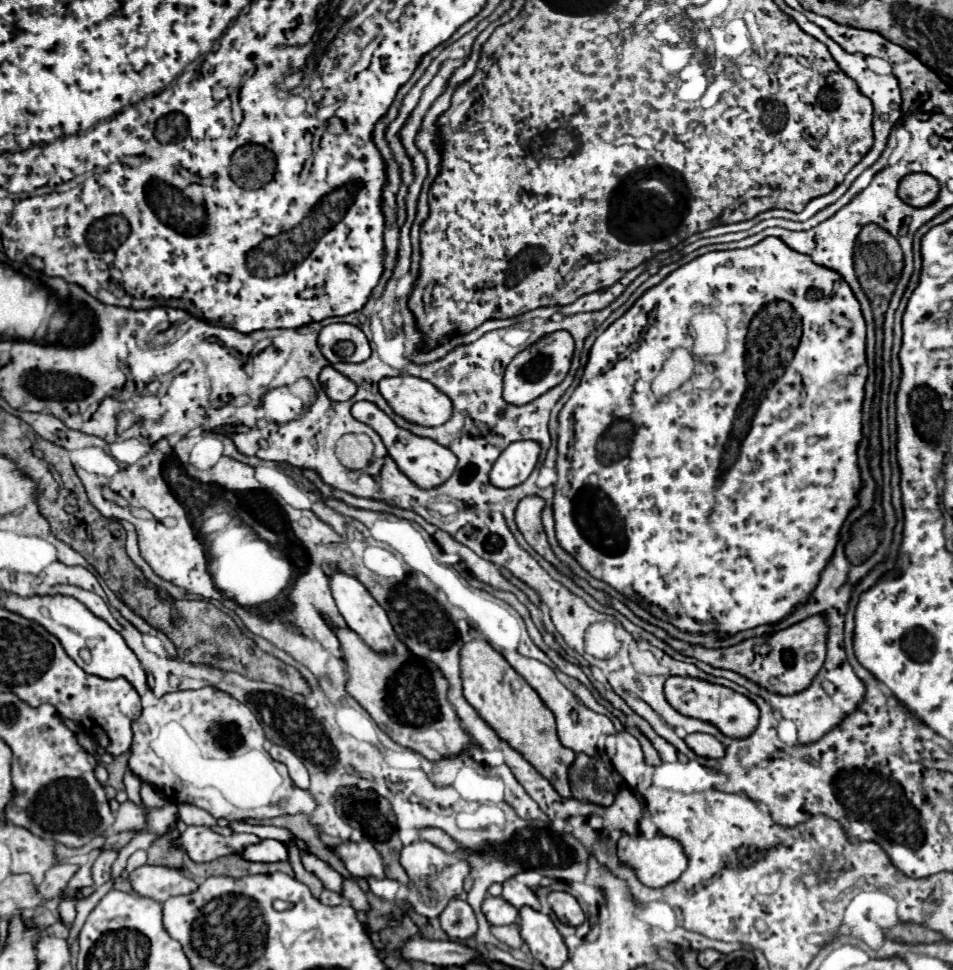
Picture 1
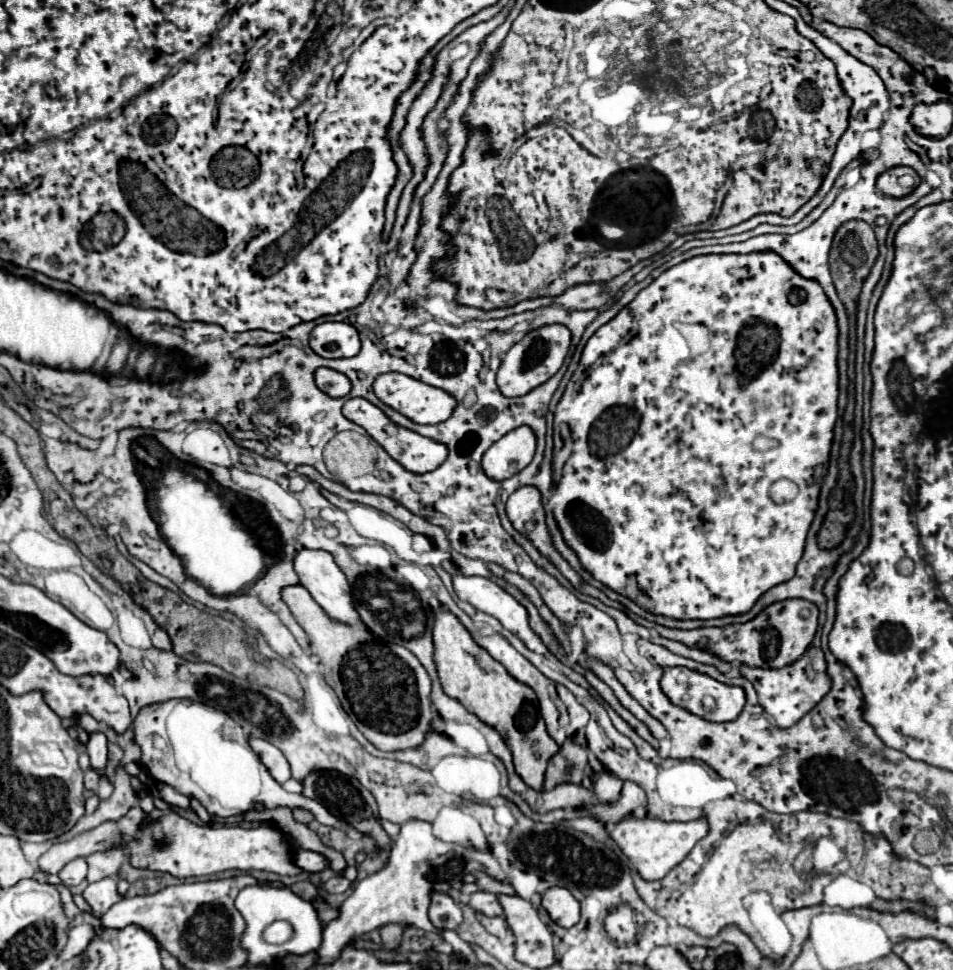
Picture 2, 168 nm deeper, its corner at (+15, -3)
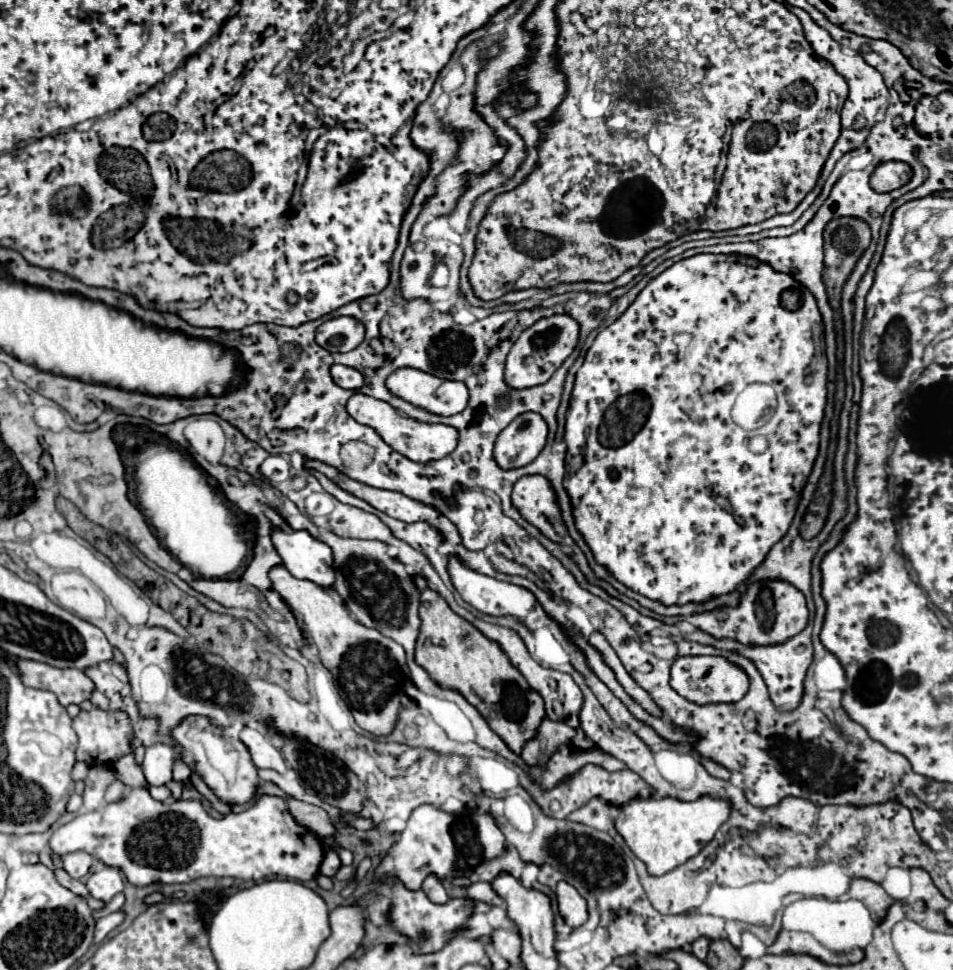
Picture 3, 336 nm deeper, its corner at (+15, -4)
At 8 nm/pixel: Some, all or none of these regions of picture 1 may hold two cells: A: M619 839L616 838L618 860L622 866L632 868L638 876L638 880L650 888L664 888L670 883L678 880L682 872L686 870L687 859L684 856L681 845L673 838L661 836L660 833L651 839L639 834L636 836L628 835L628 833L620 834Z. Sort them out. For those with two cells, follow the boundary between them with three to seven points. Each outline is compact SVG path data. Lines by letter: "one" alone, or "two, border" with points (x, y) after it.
A: one

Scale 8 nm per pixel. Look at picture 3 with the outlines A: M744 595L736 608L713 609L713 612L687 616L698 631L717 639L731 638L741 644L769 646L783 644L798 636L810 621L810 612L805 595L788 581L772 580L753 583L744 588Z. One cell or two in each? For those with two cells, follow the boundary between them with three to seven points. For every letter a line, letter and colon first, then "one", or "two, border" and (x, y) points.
A: one

